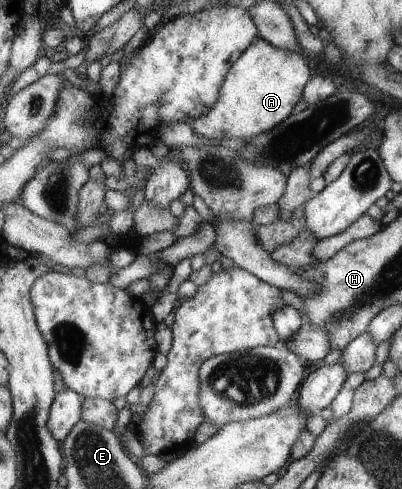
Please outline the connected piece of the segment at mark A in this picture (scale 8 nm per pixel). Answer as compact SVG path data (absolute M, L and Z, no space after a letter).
M259 37L233 64L219 90L219 102L207 114L189 120L189 126L195 134L209 140L240 138L246 141L261 136L293 115L293 108L304 99L305 88L314 74L305 54L281 50Z

